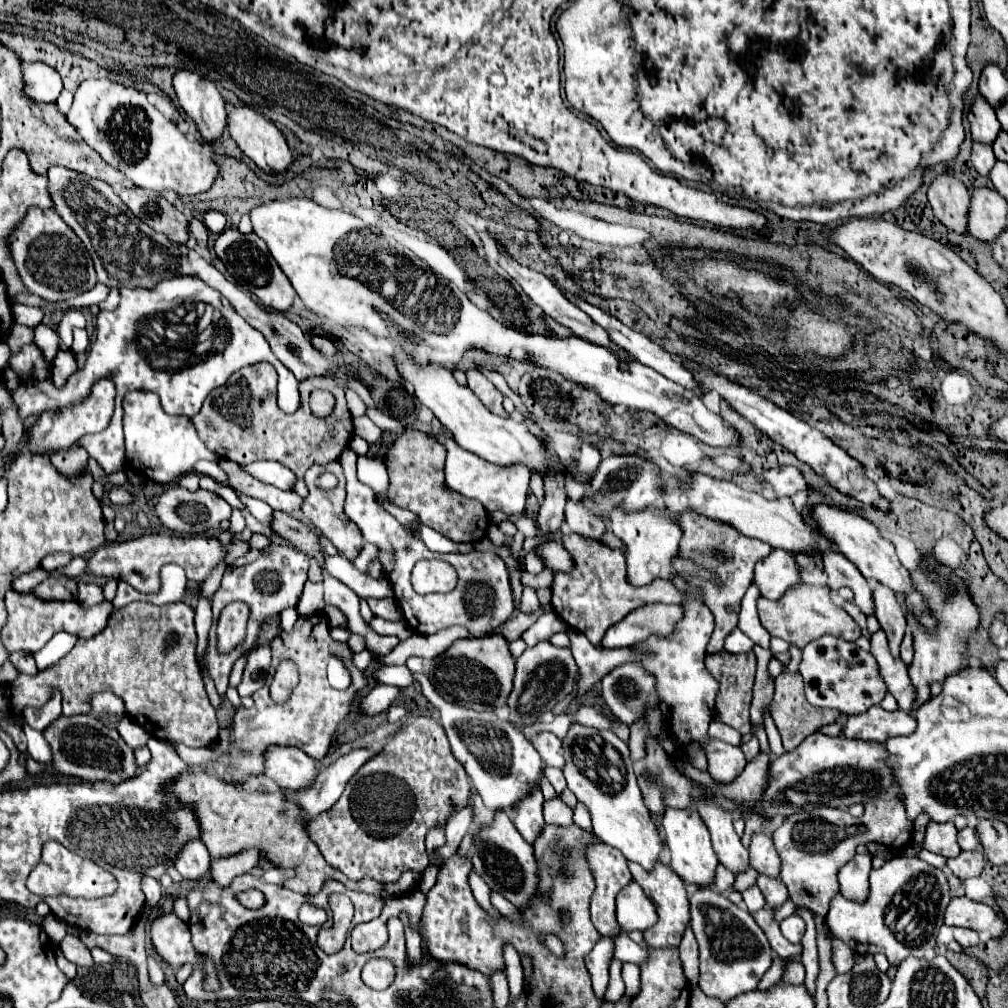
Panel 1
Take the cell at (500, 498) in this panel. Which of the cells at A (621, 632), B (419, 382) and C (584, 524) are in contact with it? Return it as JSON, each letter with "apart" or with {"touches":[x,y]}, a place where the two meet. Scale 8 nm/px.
{"A":"apart","B":{"touches":[490,461]},"C":"apart"}

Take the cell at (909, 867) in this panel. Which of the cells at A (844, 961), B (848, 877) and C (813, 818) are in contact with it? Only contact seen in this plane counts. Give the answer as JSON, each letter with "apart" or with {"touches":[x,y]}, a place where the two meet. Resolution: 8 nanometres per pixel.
{"A":{"touches":[846,945]},"B":{"touches":[867,891]},"C":{"touches":[829,904]}}

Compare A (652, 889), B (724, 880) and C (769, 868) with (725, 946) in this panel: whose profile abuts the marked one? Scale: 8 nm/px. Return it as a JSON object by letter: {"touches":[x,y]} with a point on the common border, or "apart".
{"A":{"touches":[689,911]},"B":{"touches":[719,891]},"C":"apart"}

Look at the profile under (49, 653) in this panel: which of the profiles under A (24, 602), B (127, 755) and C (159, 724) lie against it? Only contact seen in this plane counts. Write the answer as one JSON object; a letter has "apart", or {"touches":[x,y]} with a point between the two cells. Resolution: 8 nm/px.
{"A":{"touches":[53,635]},"B":"apart","C":{"touches":[62,658]}}

